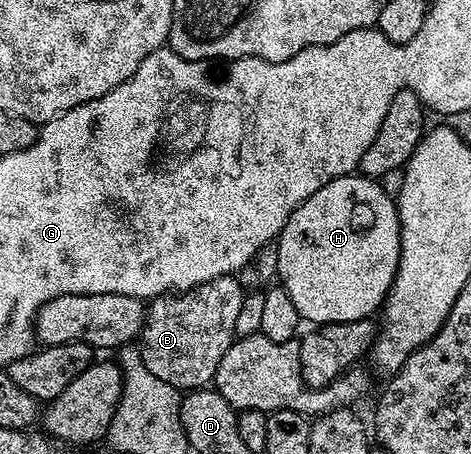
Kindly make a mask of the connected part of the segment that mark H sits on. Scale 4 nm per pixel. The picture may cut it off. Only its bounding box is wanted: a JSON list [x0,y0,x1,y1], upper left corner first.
[277,174,400,326]

